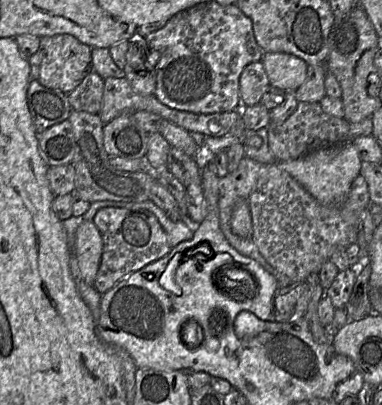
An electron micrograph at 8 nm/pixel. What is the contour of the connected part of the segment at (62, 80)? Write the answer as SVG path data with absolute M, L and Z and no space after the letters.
M70 34L40 37L38 50L28 58L30 77L47 88L69 94L93 71L91 52L92 47Z

